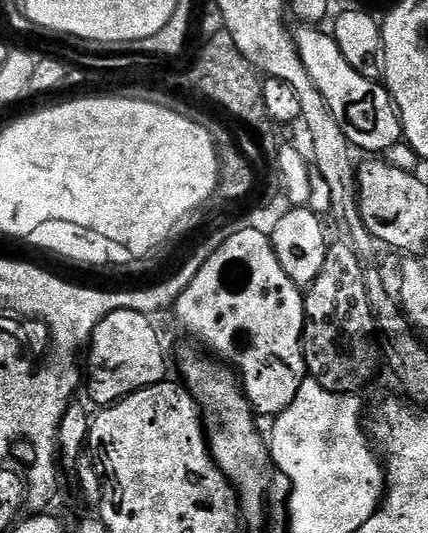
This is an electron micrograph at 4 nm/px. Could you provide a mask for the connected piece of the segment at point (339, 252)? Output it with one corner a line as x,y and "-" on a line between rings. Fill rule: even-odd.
334,242
327,248
325,265
318,277
309,284
304,295
307,322
303,331
303,355
307,374
328,391
338,393
356,393
368,384
376,375
378,365
382,363
380,347
376,345
377,324
368,301
367,286
364,284
364,269
359,258
348,243

